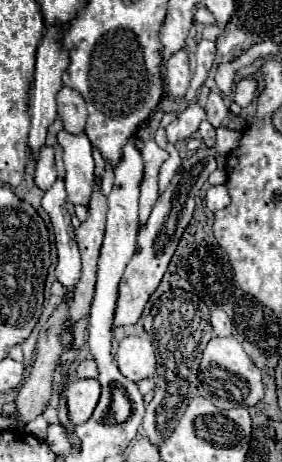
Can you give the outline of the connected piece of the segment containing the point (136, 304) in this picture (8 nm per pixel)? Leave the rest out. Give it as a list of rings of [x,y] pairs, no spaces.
[[[219,127],[217,129],[217,145],[215,147],[199,147],[187,161],[183,161],[181,169],[175,173],[175,177],[171,179],[171,183],[167,185],[167,189],[157,197],[155,205],[151,207],[151,215],[147,219],[147,223],[139,229],[139,237],[137,237],[137,249],[139,253],[133,255],[133,259],[127,263],[125,267],[125,275],[119,283],[119,297],[117,297],[117,307],[115,307],[115,317],[113,317],[113,325],[121,327],[121,325],[135,325],[143,313],[145,303],[149,301],[151,293],[159,287],[163,273],[167,271],[167,265],[177,249],[177,243],[185,231],[185,227],[191,221],[193,215],[193,207],[195,207],[195,197],[199,195],[203,183],[207,181],[207,177],[217,169],[217,155],[227,155],[235,149],[235,145],[239,143],[241,131],[231,131],[227,127]]]

